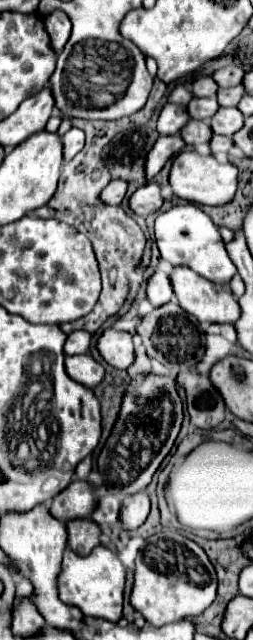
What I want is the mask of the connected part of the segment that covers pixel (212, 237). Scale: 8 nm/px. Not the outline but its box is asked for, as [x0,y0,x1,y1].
[154,203,236,283]

